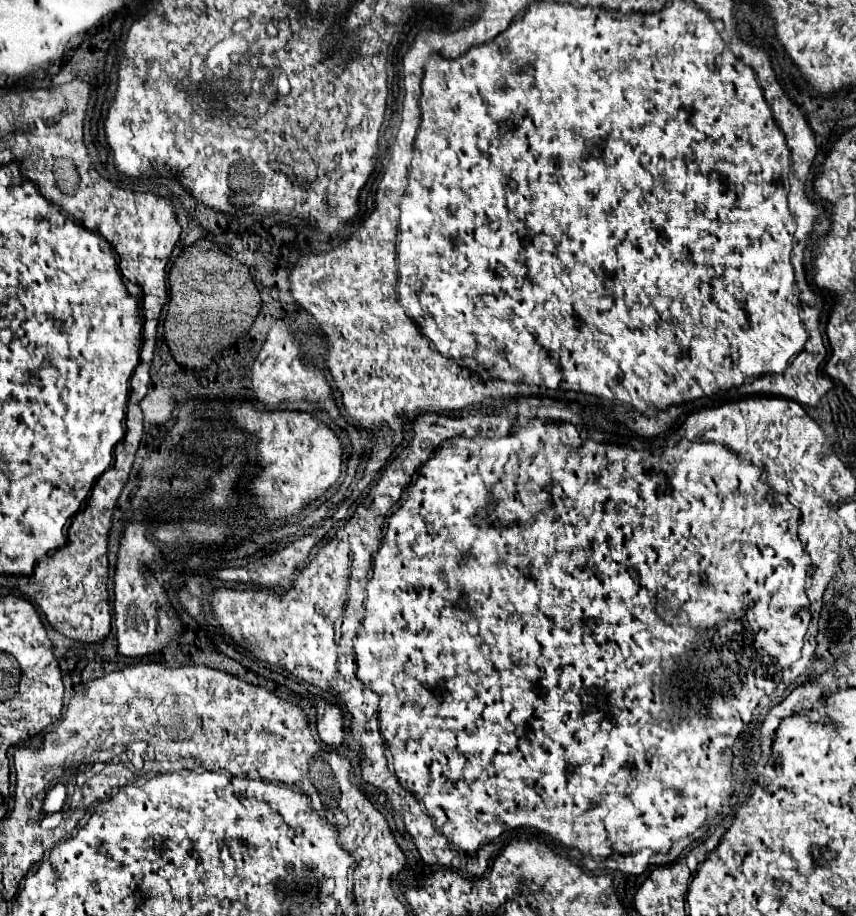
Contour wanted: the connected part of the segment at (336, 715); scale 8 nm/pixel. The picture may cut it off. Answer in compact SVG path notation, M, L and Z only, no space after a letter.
M318 701L320 707L316 709L316 731L324 745L336 747L342 743L342 715L336 705L326 701Z

